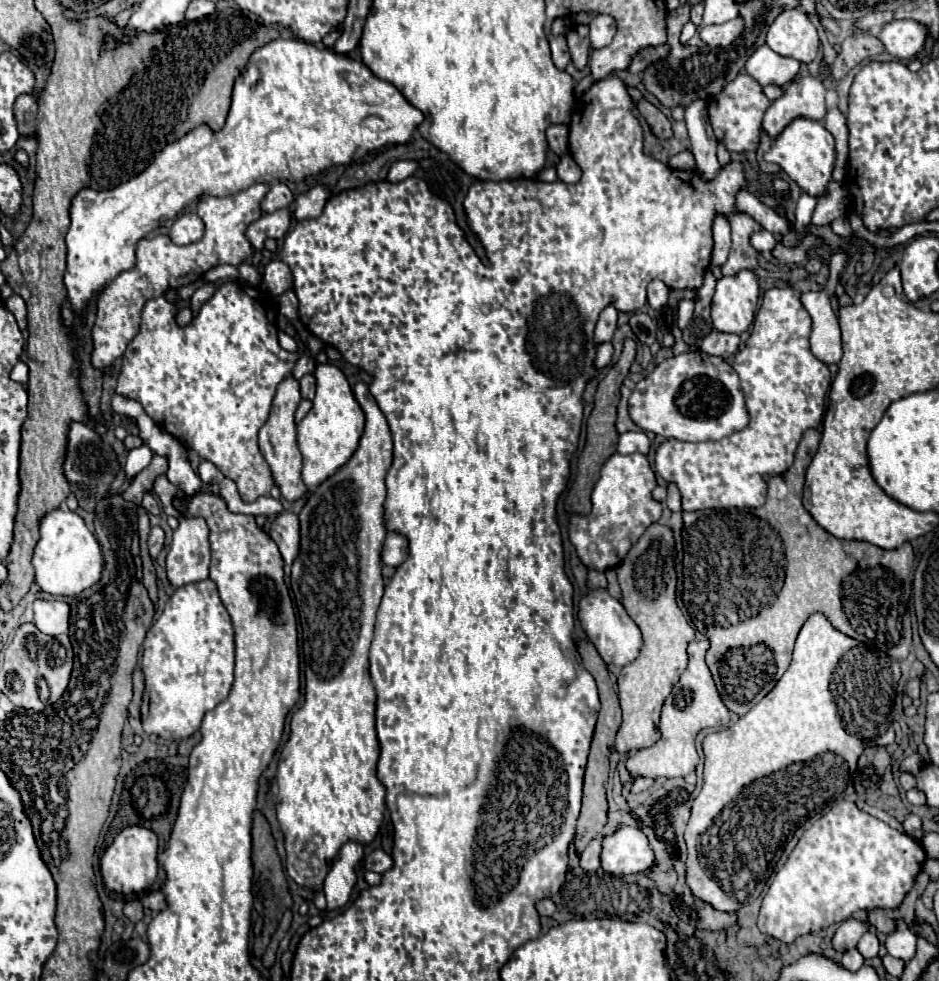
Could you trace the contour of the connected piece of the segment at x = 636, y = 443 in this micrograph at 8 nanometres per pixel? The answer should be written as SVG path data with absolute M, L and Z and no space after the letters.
M643 430L619 434L619 446L617 446L617 450L621 454L633 454L633 452L647 454L649 448L651 448L651 440L647 438L647 434Z

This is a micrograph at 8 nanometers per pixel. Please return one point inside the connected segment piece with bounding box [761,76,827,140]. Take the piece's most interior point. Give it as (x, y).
(805, 97)

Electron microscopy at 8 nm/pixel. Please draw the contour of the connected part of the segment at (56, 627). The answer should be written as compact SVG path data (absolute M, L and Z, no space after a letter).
M35 600L35 626L49 636L59 636L69 628L69 606L61 600Z

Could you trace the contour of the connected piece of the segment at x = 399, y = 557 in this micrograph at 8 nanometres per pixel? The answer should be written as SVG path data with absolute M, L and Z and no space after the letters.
M389 532L383 544L383 564L387 566L399 566L401 562L405 562L405 558L409 556L409 542L403 534L399 532Z

